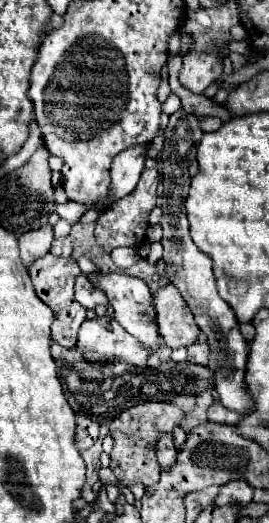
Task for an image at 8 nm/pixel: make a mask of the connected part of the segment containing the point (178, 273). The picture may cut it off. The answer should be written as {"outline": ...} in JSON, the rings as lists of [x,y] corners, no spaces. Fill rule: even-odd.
{"outline":[[[177,110],[169,118],[169,126],[165,130],[165,144],[163,144],[163,218],[161,218],[161,228],[163,228],[163,262],[167,266],[167,278],[169,282],[181,292],[185,298],[187,306],[191,308],[197,326],[201,332],[207,334],[207,344],[209,344],[209,364],[207,368],[213,372],[213,382],[215,390],[219,394],[219,400],[225,408],[235,410],[239,414],[247,414],[251,410],[251,396],[245,388],[245,364],[249,356],[249,346],[245,338],[239,332],[239,324],[235,320],[235,312],[231,306],[217,294],[215,286],[215,274],[213,274],[213,262],[207,254],[203,254],[195,242],[191,240],[189,234],[189,220],[185,212],[185,200],[189,194],[189,164],[195,160],[197,154],[197,144],[201,140],[203,132],[199,128],[199,120],[193,114],[187,114],[183,110]]]}

